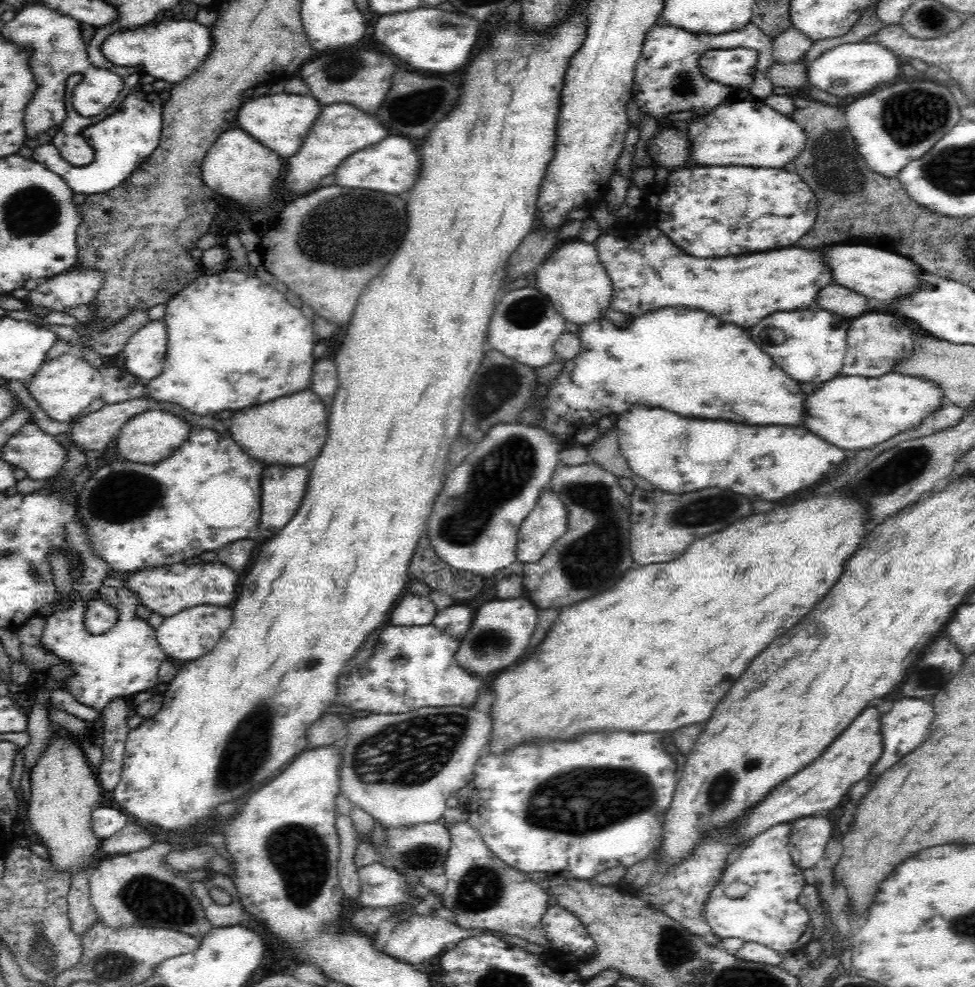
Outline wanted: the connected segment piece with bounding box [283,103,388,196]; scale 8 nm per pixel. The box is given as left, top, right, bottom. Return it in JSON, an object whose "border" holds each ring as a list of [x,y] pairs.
{"border":[[[334,103],[324,106],[318,114],[317,122],[308,130],[302,146],[296,150],[294,156],[286,158],[286,178],[284,178],[284,190],[288,194],[308,194],[310,190],[318,190],[320,178],[336,172],[340,162],[344,162],[348,156],[352,156],[358,150],[364,150],[372,144],[378,144],[388,136],[386,128],[380,126],[378,120],[368,116],[350,103]]]}

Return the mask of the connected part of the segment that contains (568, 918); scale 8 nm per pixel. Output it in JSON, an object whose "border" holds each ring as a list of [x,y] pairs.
{"border":[[[550,905],[541,921],[546,939],[552,943],[553,948],[561,950],[566,956],[582,958],[583,961],[595,958],[596,945],[586,935],[584,925],[572,913],[565,912],[560,905]]]}

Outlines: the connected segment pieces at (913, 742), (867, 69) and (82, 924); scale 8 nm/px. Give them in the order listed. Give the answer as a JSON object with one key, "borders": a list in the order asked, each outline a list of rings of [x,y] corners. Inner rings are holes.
{"borders":[[[[920,698],[898,700],[892,706],[892,710],[882,716],[884,754],[882,754],[882,760],[876,762],[876,766],[874,766],[874,770],[870,774],[882,774],[882,772],[886,772],[890,766],[894,766],[894,762],[898,762],[900,758],[904,758],[904,754],[910,754],[914,748],[918,748],[928,738],[928,730],[930,730],[932,718],[934,718],[932,704],[928,704],[928,702],[920,700]]],[[[856,42],[835,46],[808,63],[808,84],[832,96],[860,94],[880,84],[894,82],[902,68],[902,59],[880,43]]],[[[92,866],[88,869],[85,867],[71,878],[71,887],[67,896],[68,918],[72,931],[78,937],[85,936],[90,926],[94,926],[99,921],[89,893],[89,878],[93,871]]]]}

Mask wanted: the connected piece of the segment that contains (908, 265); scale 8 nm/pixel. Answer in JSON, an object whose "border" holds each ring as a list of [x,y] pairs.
{"border":[[[868,245],[832,246],[826,250],[826,260],[832,268],[834,284],[845,286],[867,299],[874,298],[886,304],[892,304],[896,298],[910,296],[921,283],[921,273],[924,271],[920,265],[905,256]]]}

